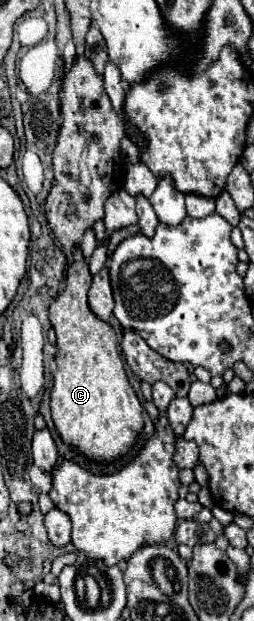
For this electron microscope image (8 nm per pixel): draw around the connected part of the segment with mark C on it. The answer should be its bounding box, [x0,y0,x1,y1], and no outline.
[49,247,145,463]

